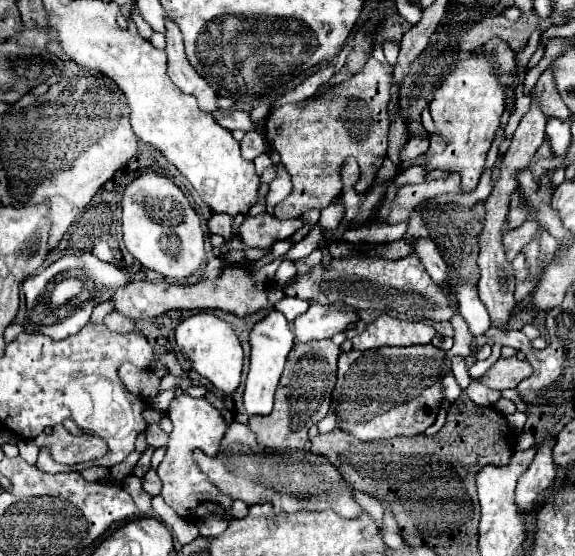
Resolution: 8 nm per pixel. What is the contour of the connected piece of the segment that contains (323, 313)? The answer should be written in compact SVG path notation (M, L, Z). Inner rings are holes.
M310 304L306 314L298 316L290 330L294 334L294 342L310 342L324 340L332 334L344 330L350 322L358 322L358 314L354 310L336 310L332 306Z

